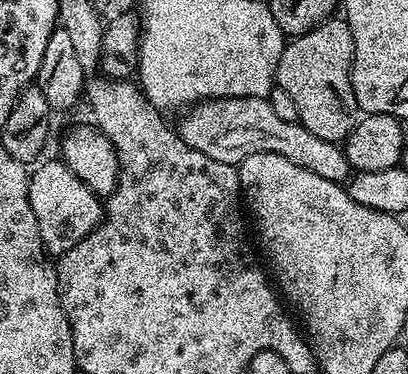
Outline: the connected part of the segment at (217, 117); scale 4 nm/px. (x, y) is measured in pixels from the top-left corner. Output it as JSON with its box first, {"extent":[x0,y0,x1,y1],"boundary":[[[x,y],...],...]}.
{"extent":[178,98,352,184],"boundary":[[[269,98],[209,99],[189,111],[190,115],[178,125],[179,135],[186,144],[214,161],[237,165],[252,153],[280,153],[288,157],[288,161],[300,165],[300,169],[328,177],[333,183],[345,184],[352,174],[346,152],[339,144],[324,141],[324,137],[316,137],[316,133],[308,133],[302,123],[282,120],[276,109],[272,109]]]}

